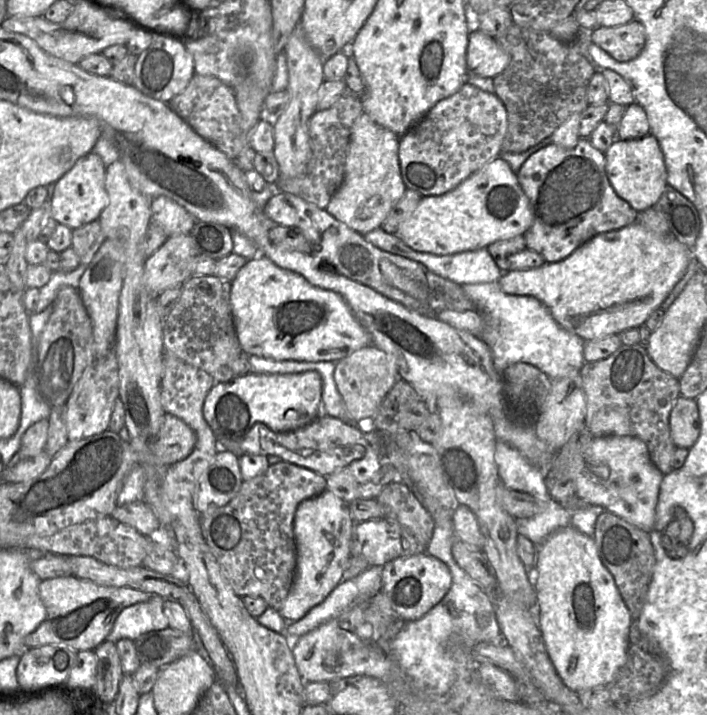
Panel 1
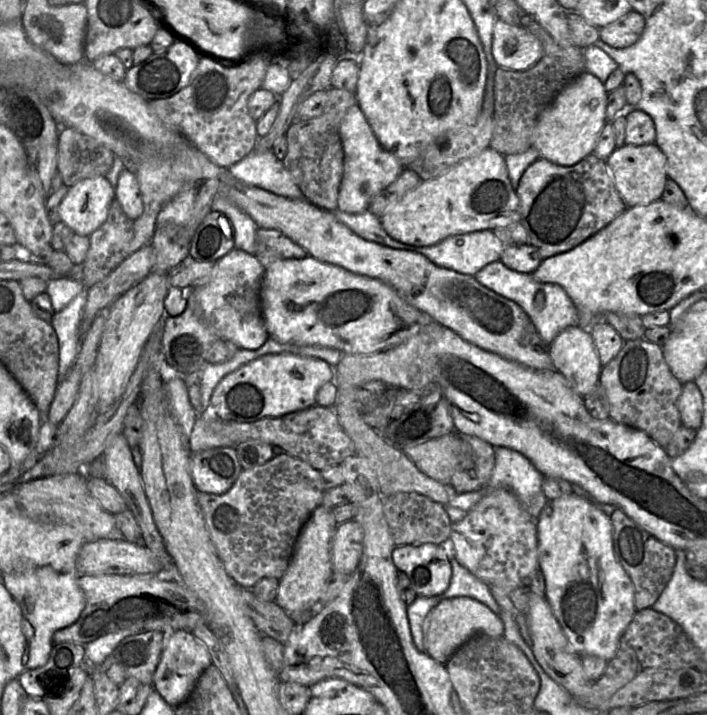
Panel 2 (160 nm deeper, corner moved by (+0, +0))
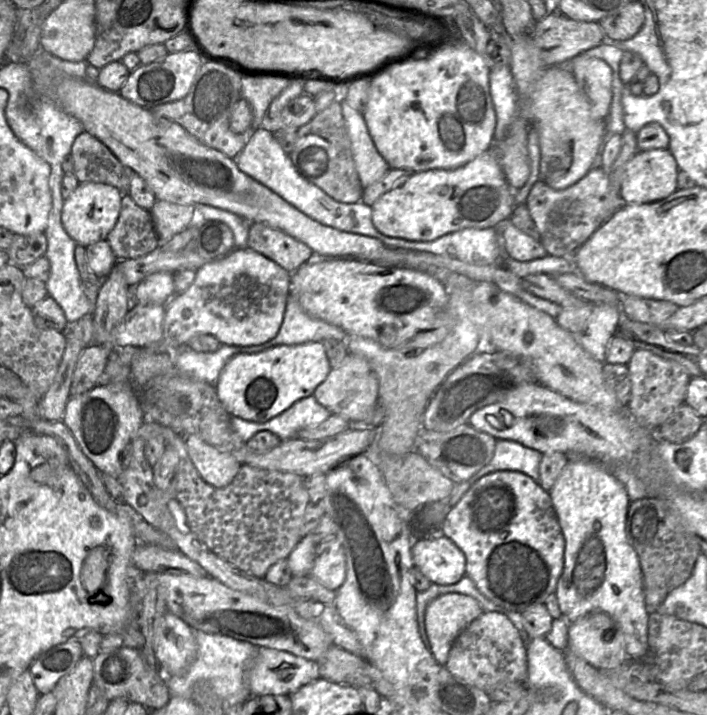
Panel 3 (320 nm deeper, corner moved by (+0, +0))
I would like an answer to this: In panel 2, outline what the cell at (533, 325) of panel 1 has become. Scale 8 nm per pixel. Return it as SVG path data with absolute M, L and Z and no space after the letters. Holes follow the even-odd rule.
M501 260L489 263L474 276L483 286L521 306L547 345L550 345L565 328L579 325L578 310L564 288L559 284L538 282L533 278L532 273L512 270Z

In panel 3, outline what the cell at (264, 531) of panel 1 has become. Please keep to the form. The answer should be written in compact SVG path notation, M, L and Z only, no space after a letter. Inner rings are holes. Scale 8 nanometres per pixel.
M180 437L173 448L179 458L175 498L185 512L190 529L211 552L240 570L263 578L267 570L279 560L287 558L301 540L300 531L305 510L311 503L305 486L306 479L293 473L242 465L228 486L216 488L199 475L188 455L185 439Z

